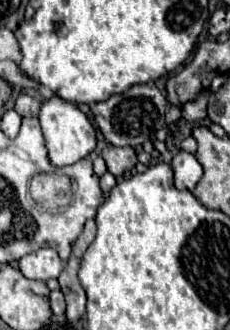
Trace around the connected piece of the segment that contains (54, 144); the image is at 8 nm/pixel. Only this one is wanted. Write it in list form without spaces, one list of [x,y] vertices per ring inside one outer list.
[[[59,97],[45,101],[41,105],[39,121],[43,127],[43,135],[45,135],[45,143],[47,143],[47,151],[49,151],[49,161],[53,165],[57,165],[57,167],[73,165],[73,163],[85,159],[95,149],[95,129],[91,125],[91,121],[85,117],[85,113],[81,109],[73,107],[71,103],[61,101]]]

